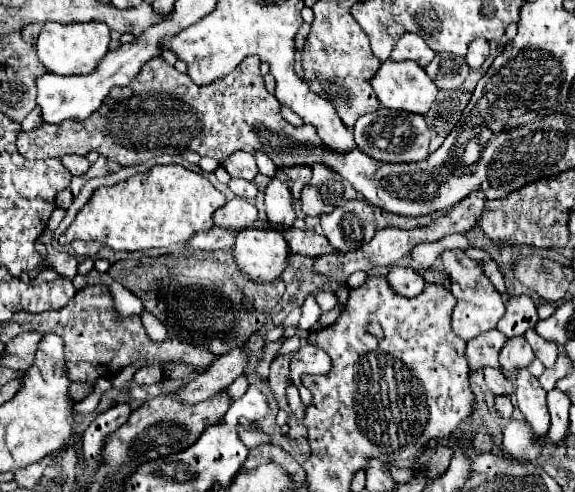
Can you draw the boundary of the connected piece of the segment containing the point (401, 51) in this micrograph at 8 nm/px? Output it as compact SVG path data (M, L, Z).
M405 33L405 35L397 41L397 45L393 47L389 59L391 59L391 61L411 59L411 61L415 61L417 65L425 67L433 57L435 57L435 51L431 51L431 49L427 47L427 43L425 43L419 35L415 35L415 33Z

